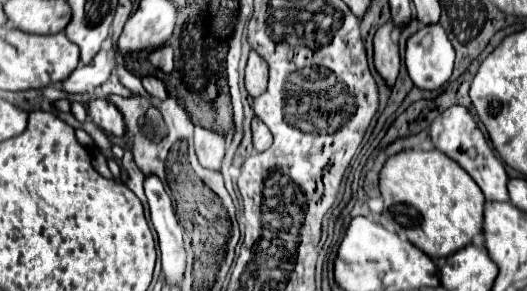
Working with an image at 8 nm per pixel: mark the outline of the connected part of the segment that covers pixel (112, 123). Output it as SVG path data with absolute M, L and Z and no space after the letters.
M94 98L92 102L86 102L88 116L94 124L98 124L104 132L110 132L114 136L122 136L126 132L126 124L122 120L122 114L114 104L102 98Z

